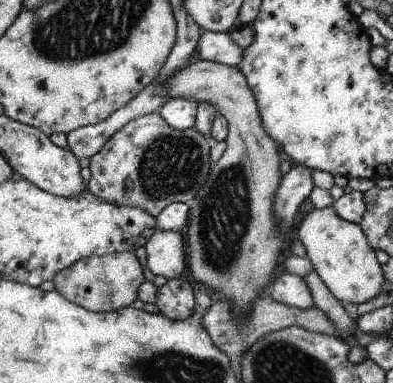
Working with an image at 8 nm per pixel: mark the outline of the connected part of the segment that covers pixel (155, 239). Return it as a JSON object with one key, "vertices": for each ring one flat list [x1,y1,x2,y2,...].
{"vertices":[[156,229,144,248,147,267,153,275,177,279,187,268,185,241,177,231]]}

